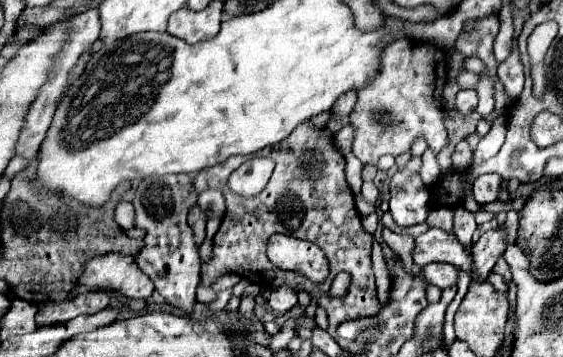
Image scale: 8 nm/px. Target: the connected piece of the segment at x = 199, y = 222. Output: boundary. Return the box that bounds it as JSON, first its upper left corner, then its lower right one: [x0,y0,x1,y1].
[189,205,207,245]

